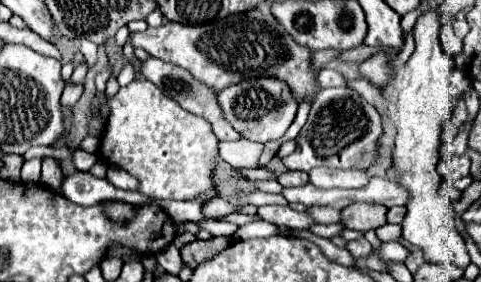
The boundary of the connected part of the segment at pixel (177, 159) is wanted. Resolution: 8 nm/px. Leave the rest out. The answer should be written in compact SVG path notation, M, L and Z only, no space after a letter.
M133 80L129 86L119 88L119 92L107 102L111 108L109 122L105 126L99 152L101 156L117 168L127 170L141 182L141 194L149 198L171 198L171 200L189 200L209 190L213 160L217 156L217 138L211 130L211 124L183 110L177 102L167 98L153 82L149 80Z

